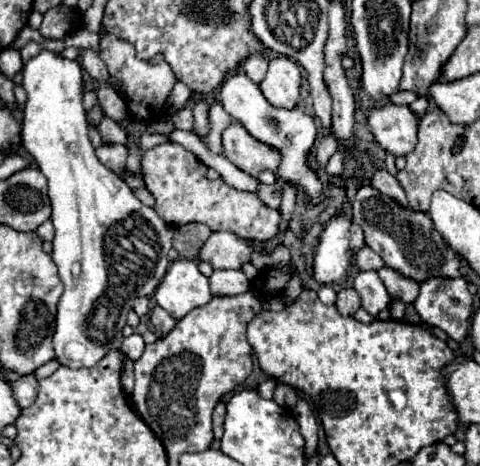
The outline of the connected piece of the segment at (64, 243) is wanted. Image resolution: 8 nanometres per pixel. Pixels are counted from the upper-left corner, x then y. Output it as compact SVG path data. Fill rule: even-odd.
M43 50L41 54L37 54L35 58L31 58L25 66L23 66L23 88L27 92L27 104L23 108L23 132L21 132L21 138L23 138L23 148L35 156L37 164L39 164L39 170L43 172L43 176L49 180L49 200L51 200L51 220L53 220L53 226L55 226L55 238L53 238L53 262L55 266L59 268L59 278L61 282L65 284L65 292L59 300L59 306L57 306L57 326L55 326L55 334L53 334L53 348L55 348L55 354L57 354L57 360L63 364L63 366L69 366L73 370L79 370L79 368L91 368L95 366L109 350L119 350L121 348L121 342L123 342L123 326L125 326L125 320L127 320L127 314L129 310L133 308L133 300L137 296L149 296L161 282L161 278L165 276L167 272L167 266L169 266L169 260L167 260L167 252L171 250L171 240L173 240L173 226L165 224L157 212L149 206L145 206L141 200L135 198L135 194L131 192L131 188L121 180L121 176L117 176L115 172L111 172L109 168L105 168L97 156L95 156L95 148L87 136L87 128L89 128L89 122L87 122L87 116L85 116L85 108L83 108L83 78L81 78L81 66L77 60L67 60L67 58L61 58L57 56L57 52L49 52L49 50ZM119 242L131 242L133 246L145 246L143 248L135 248L135 250L125 250Z

